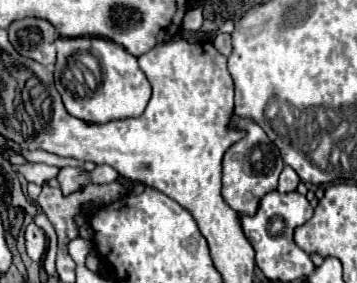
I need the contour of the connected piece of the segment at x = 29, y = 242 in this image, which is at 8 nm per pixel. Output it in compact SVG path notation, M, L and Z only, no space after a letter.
M31 223L29 227L27 227L27 233L25 233L25 245L27 245L27 253L29 253L29 257L33 259L33 261L41 261L43 259L43 255L45 255L45 233L35 225L35 223Z

